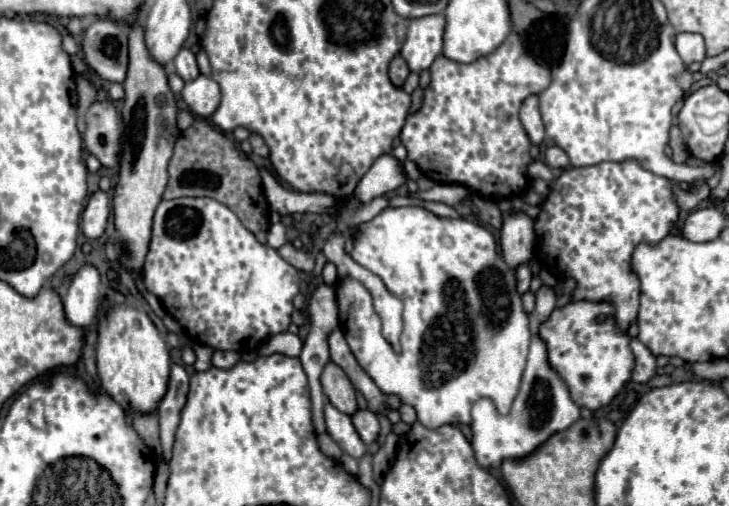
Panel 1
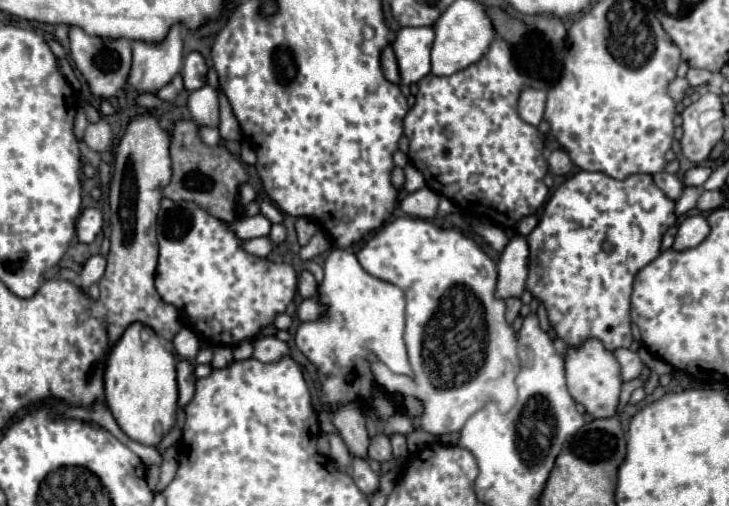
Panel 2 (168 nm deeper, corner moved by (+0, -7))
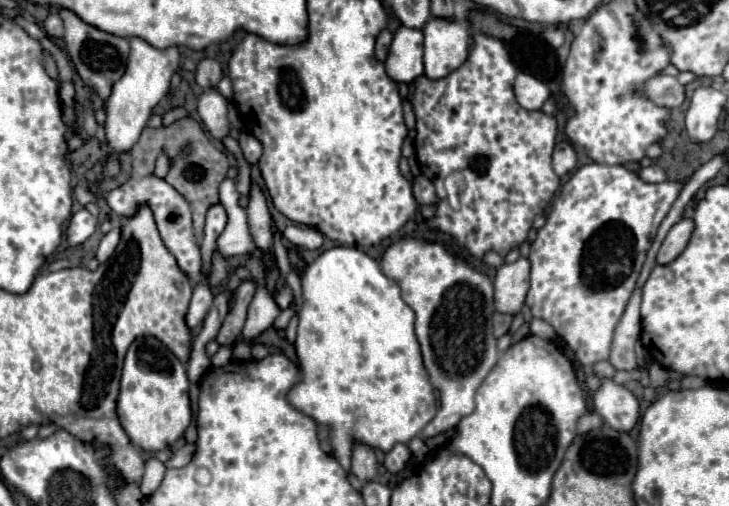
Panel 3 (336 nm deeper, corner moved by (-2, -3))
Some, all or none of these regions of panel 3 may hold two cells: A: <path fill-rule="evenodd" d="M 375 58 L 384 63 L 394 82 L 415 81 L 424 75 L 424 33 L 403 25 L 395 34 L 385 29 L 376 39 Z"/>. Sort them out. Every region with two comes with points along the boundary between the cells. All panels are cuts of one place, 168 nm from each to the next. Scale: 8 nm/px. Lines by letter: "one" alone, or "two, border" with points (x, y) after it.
A: two, border (393, 34), (389, 44), (388, 56), (384, 62)

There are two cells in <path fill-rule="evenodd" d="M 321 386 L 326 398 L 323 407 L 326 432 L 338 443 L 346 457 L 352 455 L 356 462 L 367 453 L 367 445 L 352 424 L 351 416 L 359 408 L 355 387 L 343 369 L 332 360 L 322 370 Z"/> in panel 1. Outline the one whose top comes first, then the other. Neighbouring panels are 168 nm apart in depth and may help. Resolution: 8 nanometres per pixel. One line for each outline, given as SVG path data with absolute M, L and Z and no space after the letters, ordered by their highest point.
M332 360L326 363L321 374L321 386L326 401L338 411L352 416L359 408L356 401L355 387L343 369Z
M327 401L323 407L323 415L326 432L338 443L346 457L349 458L349 455L352 455L353 461L356 462L367 453L367 445L364 444L358 432L355 432L351 416L338 411Z

